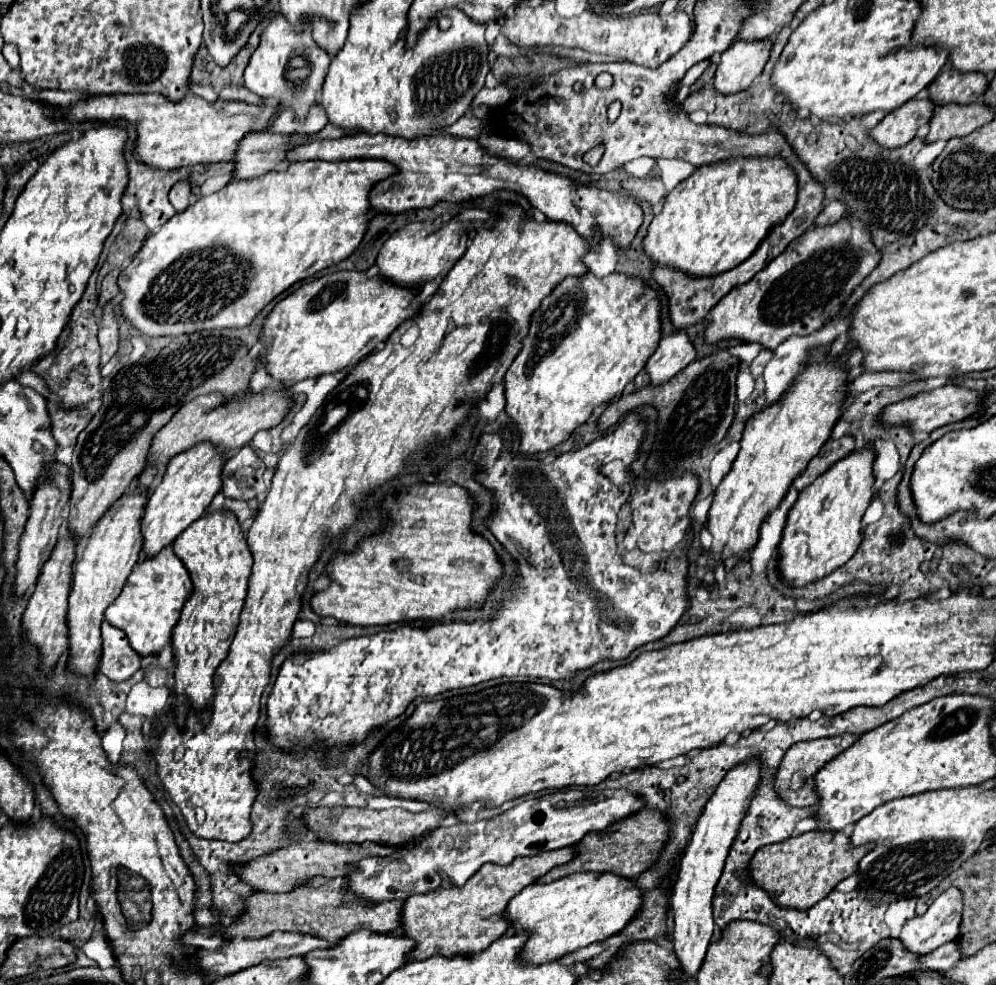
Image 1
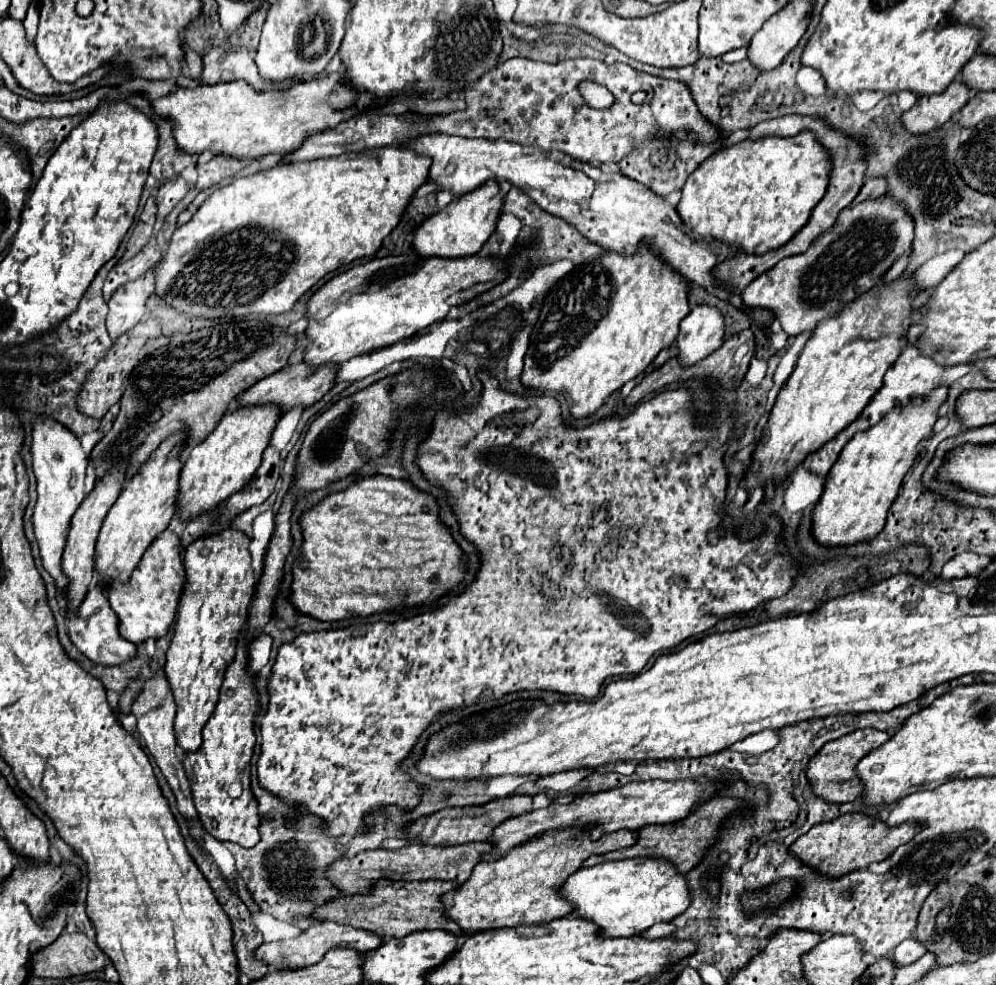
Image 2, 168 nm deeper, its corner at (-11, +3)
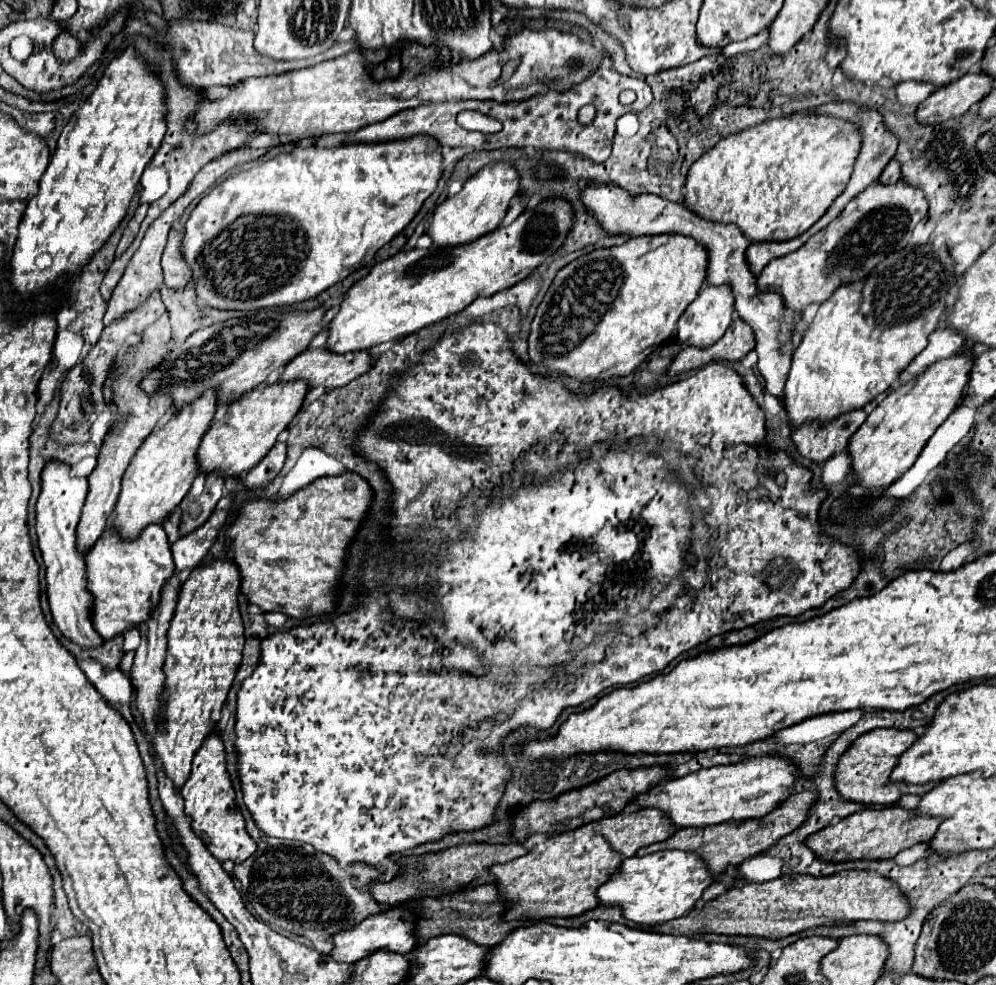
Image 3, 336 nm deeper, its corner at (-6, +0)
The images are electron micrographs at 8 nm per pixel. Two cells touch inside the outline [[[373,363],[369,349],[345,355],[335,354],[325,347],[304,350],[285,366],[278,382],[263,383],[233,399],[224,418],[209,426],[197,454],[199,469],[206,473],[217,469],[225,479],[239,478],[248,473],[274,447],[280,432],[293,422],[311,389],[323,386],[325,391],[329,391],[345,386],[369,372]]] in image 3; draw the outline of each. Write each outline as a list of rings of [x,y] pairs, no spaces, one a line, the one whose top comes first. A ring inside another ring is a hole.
[[[325,347],[308,348],[285,366],[283,374],[279,376],[279,381],[289,382],[302,379],[308,382],[310,389],[323,386],[325,391],[329,391],[345,386],[352,380],[363,376],[372,369],[373,363],[374,359],[369,349],[339,355]]]
[[[306,380],[278,381],[263,383],[233,399],[224,418],[211,424],[202,437],[197,454],[199,469],[206,473],[217,469],[225,479],[239,478],[248,473],[274,447],[280,432],[293,422],[310,390]]]

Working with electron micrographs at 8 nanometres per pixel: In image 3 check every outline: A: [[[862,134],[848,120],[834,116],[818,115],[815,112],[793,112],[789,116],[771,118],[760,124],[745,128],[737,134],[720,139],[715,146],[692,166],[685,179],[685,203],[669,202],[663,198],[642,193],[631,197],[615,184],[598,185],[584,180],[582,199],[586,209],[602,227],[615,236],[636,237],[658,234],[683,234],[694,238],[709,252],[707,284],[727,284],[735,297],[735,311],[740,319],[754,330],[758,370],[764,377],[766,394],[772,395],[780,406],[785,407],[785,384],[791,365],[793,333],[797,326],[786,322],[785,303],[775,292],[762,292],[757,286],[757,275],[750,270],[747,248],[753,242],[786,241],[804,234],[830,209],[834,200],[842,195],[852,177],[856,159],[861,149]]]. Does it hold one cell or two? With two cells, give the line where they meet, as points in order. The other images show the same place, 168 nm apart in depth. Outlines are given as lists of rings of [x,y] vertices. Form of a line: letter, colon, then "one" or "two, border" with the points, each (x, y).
A: two, border (684, 204), (703, 219), (733, 223), (751, 242)

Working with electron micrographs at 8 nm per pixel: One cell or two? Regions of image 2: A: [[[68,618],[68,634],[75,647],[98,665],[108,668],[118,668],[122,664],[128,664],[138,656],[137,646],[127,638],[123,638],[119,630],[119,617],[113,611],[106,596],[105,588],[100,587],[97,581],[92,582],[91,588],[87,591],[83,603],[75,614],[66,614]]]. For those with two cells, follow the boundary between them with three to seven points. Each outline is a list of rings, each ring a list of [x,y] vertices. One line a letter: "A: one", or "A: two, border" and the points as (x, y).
A: one

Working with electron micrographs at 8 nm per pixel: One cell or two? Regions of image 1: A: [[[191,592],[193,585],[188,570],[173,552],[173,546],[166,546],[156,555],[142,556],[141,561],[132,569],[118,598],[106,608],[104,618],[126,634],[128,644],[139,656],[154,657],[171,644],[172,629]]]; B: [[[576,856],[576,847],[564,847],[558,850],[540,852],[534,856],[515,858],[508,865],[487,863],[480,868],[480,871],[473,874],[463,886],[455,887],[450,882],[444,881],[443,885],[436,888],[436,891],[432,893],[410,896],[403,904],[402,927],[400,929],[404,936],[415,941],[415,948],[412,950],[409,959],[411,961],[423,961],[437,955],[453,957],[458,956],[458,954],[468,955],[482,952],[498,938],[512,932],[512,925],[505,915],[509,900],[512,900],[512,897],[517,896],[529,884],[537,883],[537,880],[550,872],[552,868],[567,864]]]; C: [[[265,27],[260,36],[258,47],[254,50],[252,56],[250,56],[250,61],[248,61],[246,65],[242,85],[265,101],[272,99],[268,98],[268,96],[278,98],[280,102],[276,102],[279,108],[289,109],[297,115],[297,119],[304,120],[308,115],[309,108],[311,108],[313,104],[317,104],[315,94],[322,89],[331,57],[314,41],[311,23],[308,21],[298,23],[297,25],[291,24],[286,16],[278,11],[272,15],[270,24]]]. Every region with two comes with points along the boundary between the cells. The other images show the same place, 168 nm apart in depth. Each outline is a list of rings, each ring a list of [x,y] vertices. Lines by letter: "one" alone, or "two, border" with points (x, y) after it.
A: one
B: one
C: one

